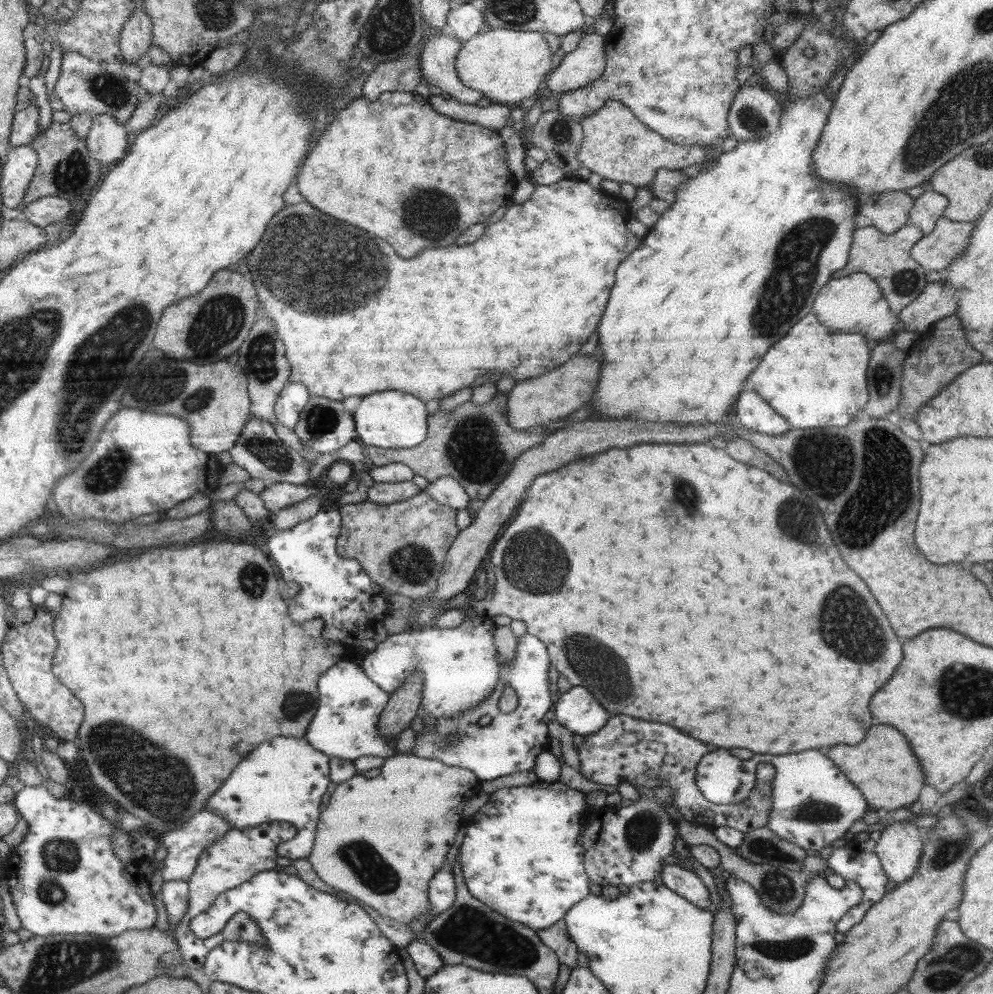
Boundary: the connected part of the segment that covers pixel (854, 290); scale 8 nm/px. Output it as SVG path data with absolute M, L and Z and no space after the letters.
M856 272L848 277L831 278L814 302L816 316L823 326L840 333L864 335L870 342L885 337L899 328L898 315L890 310L878 284L868 274Z

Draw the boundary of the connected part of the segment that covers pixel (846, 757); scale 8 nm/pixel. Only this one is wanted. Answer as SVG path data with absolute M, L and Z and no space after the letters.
M876 724L868 730L866 738L858 746L838 744L826 754L846 776L856 784L862 796L874 810L891 813L896 809L908 808L918 800L918 794L924 786L924 772L904 736L892 726Z

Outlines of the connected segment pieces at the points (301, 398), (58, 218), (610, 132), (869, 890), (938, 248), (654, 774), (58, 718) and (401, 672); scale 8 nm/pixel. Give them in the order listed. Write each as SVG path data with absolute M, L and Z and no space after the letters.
M289 382L280 392L274 407L276 418L280 424L294 428L300 411L308 404L310 392L300 383Z
M43 196L23 208L24 216L36 226L44 228L66 220L70 212L70 202L59 196Z
M607 100L602 108L585 116L580 121L584 140L577 157L584 167L601 177L618 183L630 183L640 188L654 180L660 168L680 171L692 164L704 163L707 152L704 147L682 146L666 140L634 116L634 113L617 100Z
M872 839L868 841L858 842L857 840L848 840L848 843L840 848L834 848L832 855L827 859L828 866L834 870L836 874L840 874L845 880L852 880L860 886L860 890L863 892L862 900L860 904L852 907L837 923L837 932L845 934L855 924L858 924L866 914L866 911L887 893L886 885L888 878L884 872L878 855L875 853L875 844Z
M942 216L934 230L923 235L912 247L911 257L928 272L943 273L965 251L974 227L973 223L956 222Z
M611 715L607 723L596 732L586 735L584 745L579 749L580 774L604 786L617 786L625 780L644 788L654 789L668 786L675 792L673 811L687 822L703 827L728 826L747 833L768 824L768 813L772 809L772 791L768 774L769 767L762 767L760 784L753 793L738 804L714 804L706 800L695 782L698 764L708 753L720 750L712 745L702 744L684 732L670 728L660 722L646 722L628 715Z
M35 604L26 609L15 610L8 622L2 645L3 665L17 697L30 711L38 730L48 731L62 741L76 743L84 708L73 692L53 673L53 658L57 649L57 640L53 633L54 619L49 610Z
M464 607L462 609L467 609L467 616L469 616L469 619L467 621L464 621L460 626L457 626L456 628L438 628L436 626L425 626L425 627L416 627L411 632L402 631L397 634L390 635L384 642L381 642L374 650L368 652L368 654L364 655L363 661L362 661L362 670L366 673L366 676L372 680L372 682L375 682L382 690L385 690L389 695L393 692L396 692L400 687L401 684L411 676L411 674L414 674L417 670L421 672L421 674L424 675L424 684L423 684L423 698L421 700L420 708L417 712L417 714L420 717L425 716L432 716L432 718L436 718L436 720L439 720L439 718L447 718L450 716L453 716L454 714L459 714L459 712L465 712L467 708L472 708L473 706L477 706L477 704L480 704L483 702L485 698L495 689L495 686L499 684L499 662L498 662L498 652L496 651L496 647L493 643L493 636L495 631L495 624L493 623L493 620L490 619L488 616L480 616L480 614L476 613L476 609L473 609L472 607Z

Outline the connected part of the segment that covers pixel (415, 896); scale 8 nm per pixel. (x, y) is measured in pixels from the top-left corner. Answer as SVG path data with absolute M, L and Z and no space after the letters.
M400 754L392 756L392 758L384 760L380 769L381 773L376 778L355 775L353 778L346 780L346 782L338 784L338 788L334 790L330 799L328 799L328 806L320 814L320 820L318 820L315 832L315 843L307 859L317 872L317 876L320 876L328 886L332 886L332 888L336 888L340 892L346 892L346 894L354 896L356 900L362 900L364 904L368 904L370 908L374 908L382 916L409 924L417 916L423 916L423 914L429 914L432 911L428 898L428 883L430 883L434 874L438 872L438 869L442 868L443 863L447 862L446 854L448 854L451 845L454 844L454 836L456 836L458 828L461 827L464 804L481 790L481 782L476 780L475 775L470 770L461 767L448 767L438 760L414 755Z

